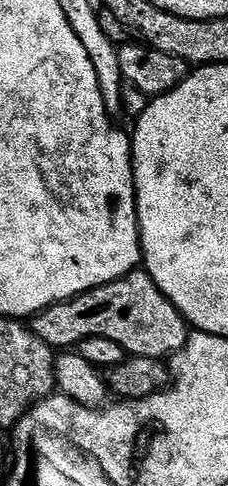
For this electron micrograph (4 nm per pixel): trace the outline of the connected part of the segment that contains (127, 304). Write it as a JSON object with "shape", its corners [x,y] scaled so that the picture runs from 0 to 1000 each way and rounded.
{"shape":[[[623,549],[307,619],[215,628],[193,642],[127,654],[123,673],[241,722],[338,714],[390,693],[452,693],[491,698],[491,706],[526,706],[566,733],[697,739],[741,739],[789,724],[825,691],[816,658]]]}

